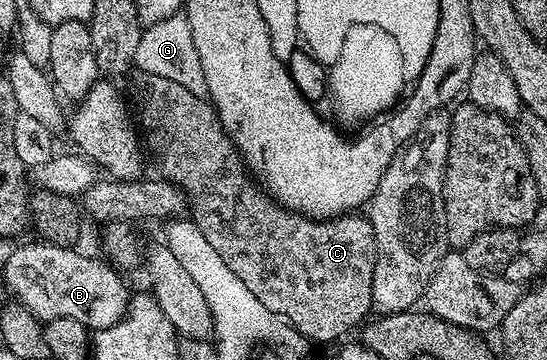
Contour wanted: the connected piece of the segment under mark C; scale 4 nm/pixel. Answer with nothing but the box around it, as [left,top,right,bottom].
[128,70,374,344]

